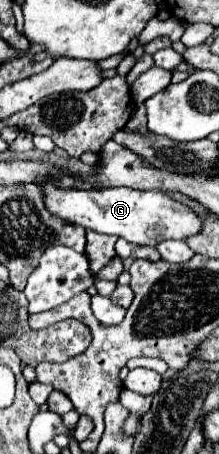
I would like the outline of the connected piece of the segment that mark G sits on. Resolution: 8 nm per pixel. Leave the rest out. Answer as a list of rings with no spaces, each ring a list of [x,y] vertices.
[[[40,184],[46,196],[46,208],[72,224],[84,226],[98,234],[112,234],[138,246],[156,246],[162,240],[186,240],[202,232],[202,218],[182,200],[166,192],[140,192],[132,188],[108,190],[76,190],[56,188],[54,184]]]

